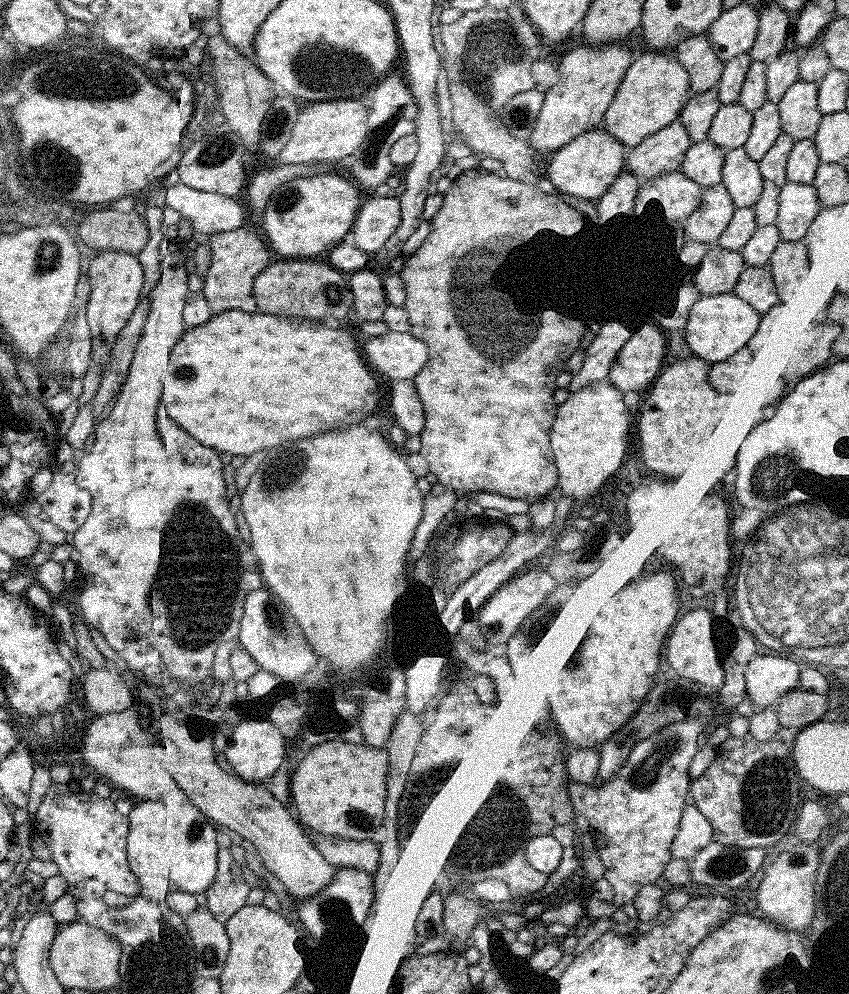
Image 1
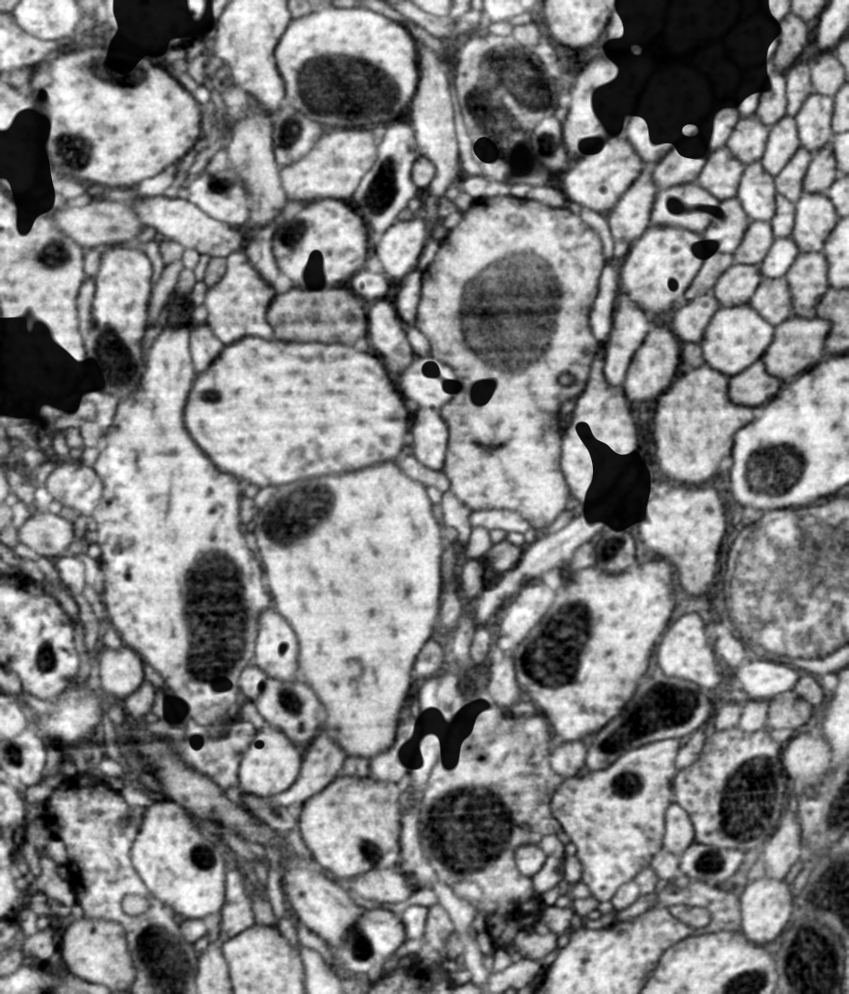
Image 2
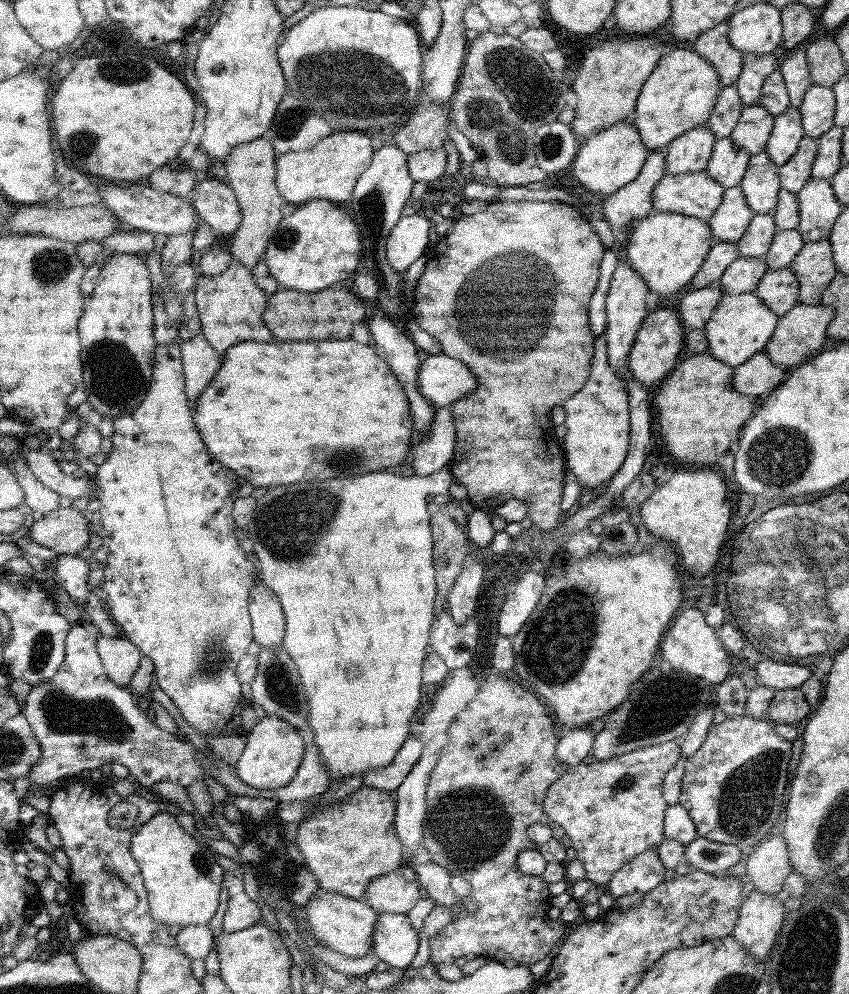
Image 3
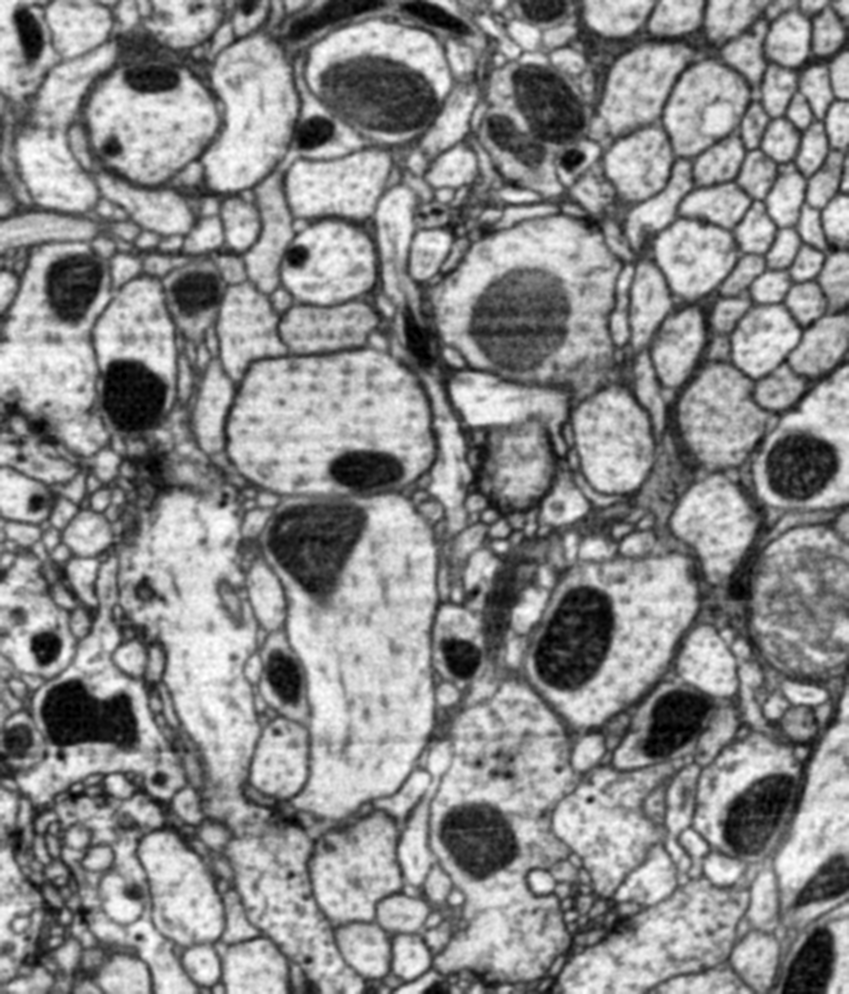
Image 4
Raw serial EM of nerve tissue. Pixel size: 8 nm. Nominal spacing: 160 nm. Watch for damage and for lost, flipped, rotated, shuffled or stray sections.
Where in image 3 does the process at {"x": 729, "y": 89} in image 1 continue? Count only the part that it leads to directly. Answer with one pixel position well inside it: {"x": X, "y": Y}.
{"x": 757, "y": 67}

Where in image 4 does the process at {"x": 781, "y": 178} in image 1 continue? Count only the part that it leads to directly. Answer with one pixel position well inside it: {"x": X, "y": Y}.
{"x": 822, "y": 187}

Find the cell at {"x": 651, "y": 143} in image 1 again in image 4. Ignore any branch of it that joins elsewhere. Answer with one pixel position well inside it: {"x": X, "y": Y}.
{"x": 719, "y": 164}

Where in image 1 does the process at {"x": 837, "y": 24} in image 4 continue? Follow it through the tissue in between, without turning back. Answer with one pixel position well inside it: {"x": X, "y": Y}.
{"x": 773, "y": 37}

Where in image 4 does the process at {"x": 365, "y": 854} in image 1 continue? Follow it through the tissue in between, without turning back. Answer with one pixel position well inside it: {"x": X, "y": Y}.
{"x": 399, "y": 914}

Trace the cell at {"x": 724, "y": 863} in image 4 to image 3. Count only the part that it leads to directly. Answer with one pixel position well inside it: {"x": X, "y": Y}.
{"x": 701, "y": 854}

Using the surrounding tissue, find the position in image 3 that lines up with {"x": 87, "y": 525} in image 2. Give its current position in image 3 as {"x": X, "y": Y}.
{"x": 87, "y": 525}

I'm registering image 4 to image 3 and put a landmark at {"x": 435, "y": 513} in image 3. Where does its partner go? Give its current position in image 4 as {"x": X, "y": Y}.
{"x": 449, "y": 528}

